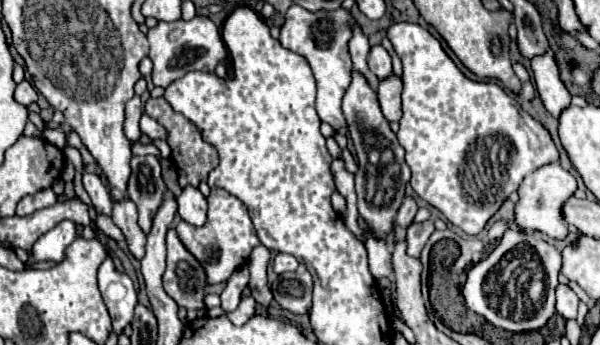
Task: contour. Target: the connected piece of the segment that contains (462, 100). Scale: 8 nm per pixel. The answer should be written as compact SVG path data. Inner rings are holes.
M396 22L388 28L388 38L404 68L404 116L400 120L398 142L406 150L406 164L412 170L410 186L422 200L438 208L454 226L466 234L480 234L504 200L518 190L522 178L542 164L556 162L558 150L548 130L526 114L522 106L504 92L502 86L496 82L468 80L444 52L442 44L420 24Z

